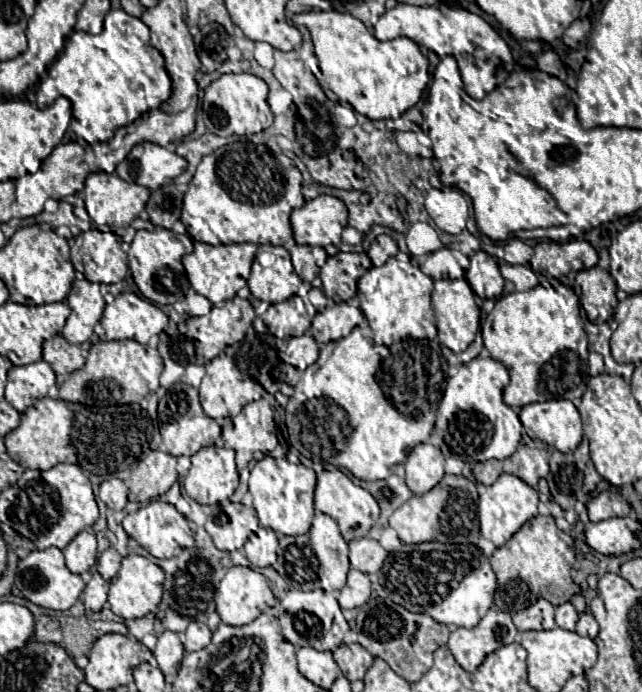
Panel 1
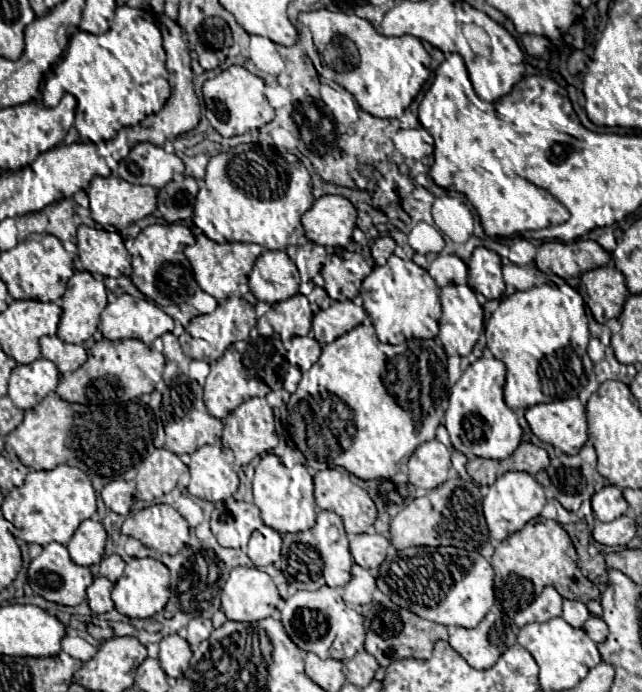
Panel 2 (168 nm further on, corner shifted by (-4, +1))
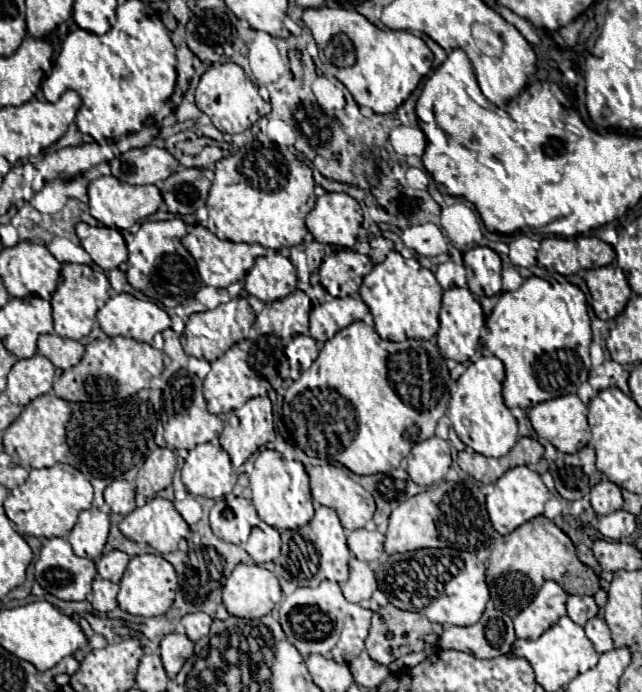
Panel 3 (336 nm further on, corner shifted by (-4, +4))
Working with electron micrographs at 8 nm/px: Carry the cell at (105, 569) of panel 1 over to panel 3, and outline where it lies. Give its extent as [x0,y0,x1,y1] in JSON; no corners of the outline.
[96,550,130,582]

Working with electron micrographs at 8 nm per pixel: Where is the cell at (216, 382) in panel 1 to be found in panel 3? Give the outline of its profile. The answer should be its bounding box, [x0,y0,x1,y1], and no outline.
[204,345,270,414]

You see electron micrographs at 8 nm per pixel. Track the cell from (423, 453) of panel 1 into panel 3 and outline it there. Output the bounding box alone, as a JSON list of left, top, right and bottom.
[408,436,450,486]

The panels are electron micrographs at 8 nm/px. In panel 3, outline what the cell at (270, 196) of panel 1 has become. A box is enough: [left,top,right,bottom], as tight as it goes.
[206,140,316,250]

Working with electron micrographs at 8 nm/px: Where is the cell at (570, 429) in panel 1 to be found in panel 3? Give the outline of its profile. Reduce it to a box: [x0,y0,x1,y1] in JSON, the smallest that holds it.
[528,394,590,454]

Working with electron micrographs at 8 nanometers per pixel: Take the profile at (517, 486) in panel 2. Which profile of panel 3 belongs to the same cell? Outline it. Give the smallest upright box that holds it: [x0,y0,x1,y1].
[486,466,550,534]

